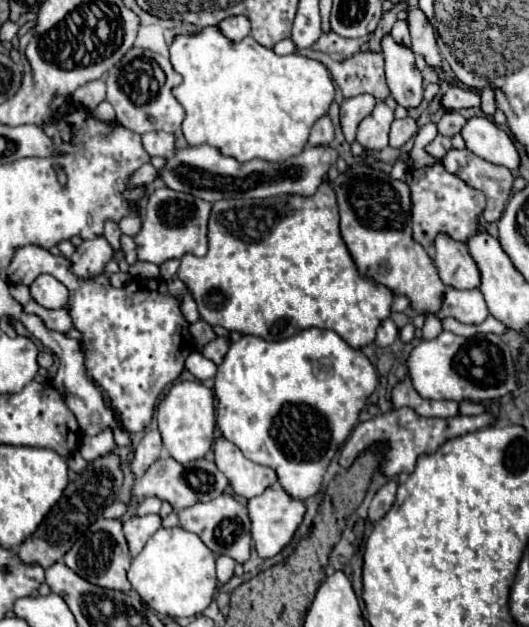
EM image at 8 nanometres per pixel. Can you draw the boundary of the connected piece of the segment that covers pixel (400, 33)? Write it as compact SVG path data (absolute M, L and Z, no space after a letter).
M397 21L397 23L393 25L391 33L393 33L395 39L399 39L399 43L407 43L407 47L409 47L411 37L409 37L409 29L407 29L407 21Z

